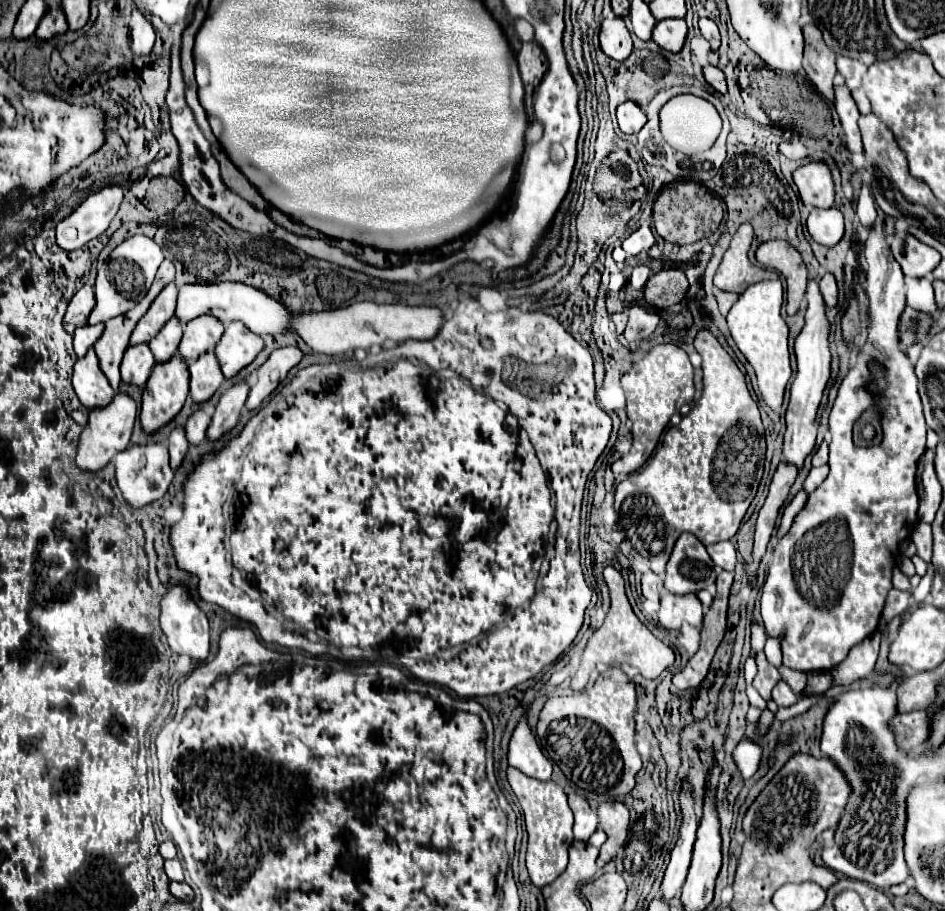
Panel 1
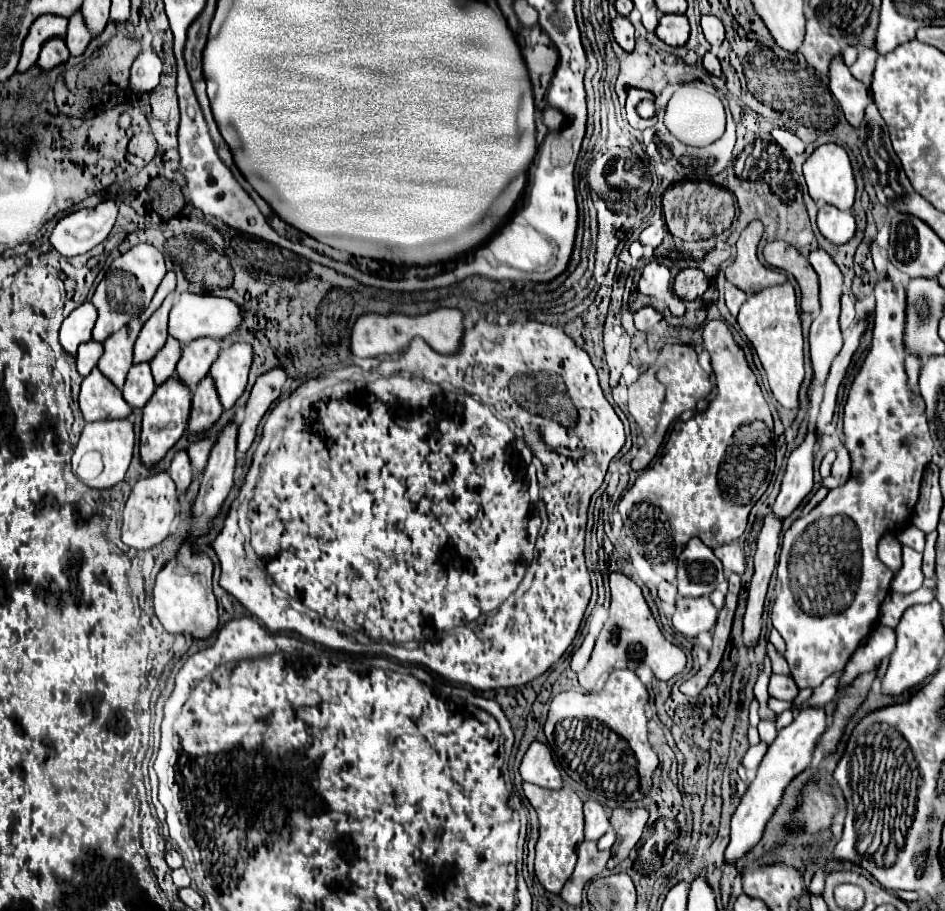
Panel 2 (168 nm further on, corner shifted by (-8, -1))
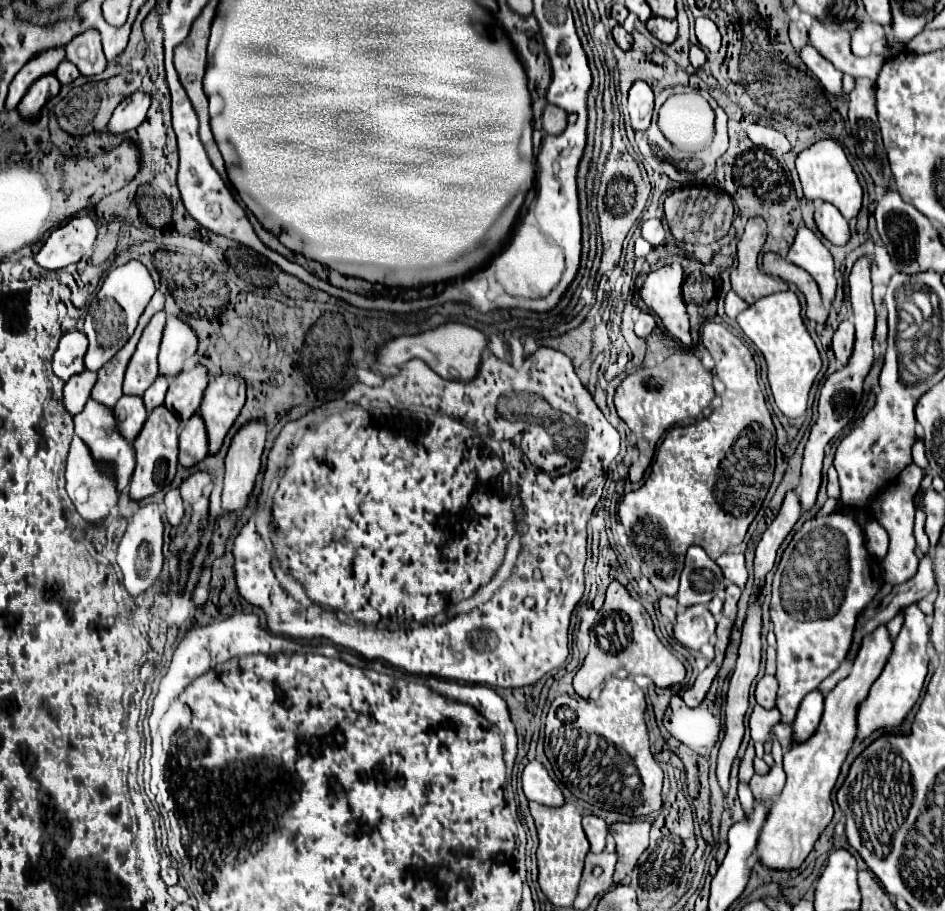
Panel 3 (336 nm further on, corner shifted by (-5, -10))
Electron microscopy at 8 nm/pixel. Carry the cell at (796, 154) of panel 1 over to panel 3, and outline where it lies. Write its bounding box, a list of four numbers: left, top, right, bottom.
[746,124,790,152]

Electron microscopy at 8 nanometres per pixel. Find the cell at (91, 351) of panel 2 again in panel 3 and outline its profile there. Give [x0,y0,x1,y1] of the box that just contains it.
[62,370,96,416]

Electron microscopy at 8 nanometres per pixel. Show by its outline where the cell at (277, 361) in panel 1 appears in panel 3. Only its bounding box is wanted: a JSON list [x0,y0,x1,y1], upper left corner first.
[222,422,266,514]

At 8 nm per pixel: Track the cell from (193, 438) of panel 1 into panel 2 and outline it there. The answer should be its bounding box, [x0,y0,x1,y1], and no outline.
[187,437,213,471]

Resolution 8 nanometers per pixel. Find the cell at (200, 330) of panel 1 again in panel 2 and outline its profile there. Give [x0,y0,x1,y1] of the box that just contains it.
[177,337,219,387]

